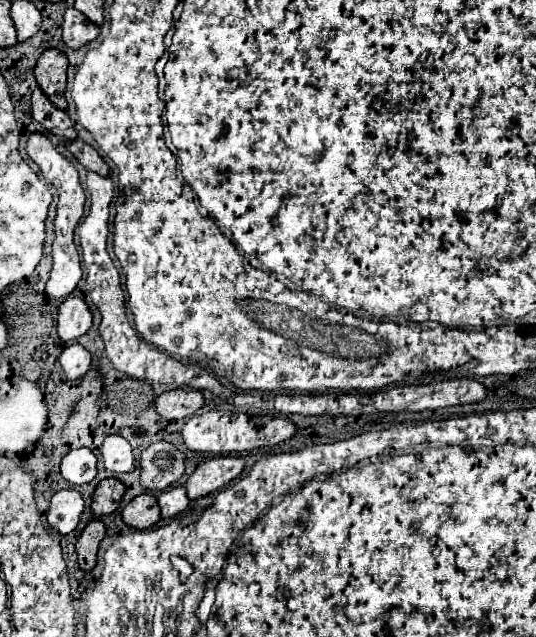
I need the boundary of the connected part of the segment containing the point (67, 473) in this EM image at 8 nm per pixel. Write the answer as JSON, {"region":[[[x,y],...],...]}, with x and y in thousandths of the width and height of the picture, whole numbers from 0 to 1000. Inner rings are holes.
{"region":[[[149,702],[119,714],[112,736],[116,736],[116,749],[138,761],[168,758],[183,743],[179,717],[164,702]]]}

